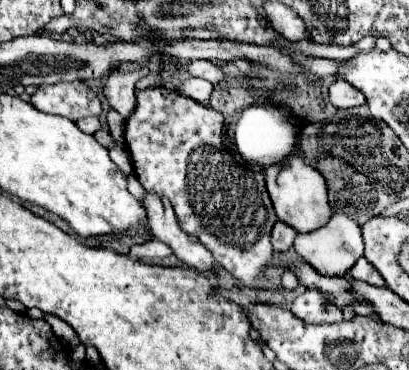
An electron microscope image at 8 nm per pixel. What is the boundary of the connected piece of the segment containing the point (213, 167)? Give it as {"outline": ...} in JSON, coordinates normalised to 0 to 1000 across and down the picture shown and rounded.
{"outline":[[[399,232],[335,243],[330,259],[335,286],[306,335],[301,368],[350,508],[408,530],[438,616],[482,638],[521,697],[579,757],[628,784],[667,778],[643,735],[667,697],[658,638],[677,584],[643,470],[579,438],[550,405],[545,308]]]}

